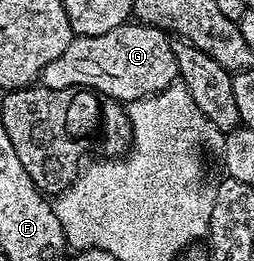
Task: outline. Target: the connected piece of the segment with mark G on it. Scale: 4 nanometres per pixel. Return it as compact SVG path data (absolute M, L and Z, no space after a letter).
M138 22L117 26L117 30L109 30L109 34L75 36L69 46L65 46L61 58L43 67L42 87L53 90L89 88L120 102L156 96L176 83L179 74L172 41L167 39L169 36L164 29Z

